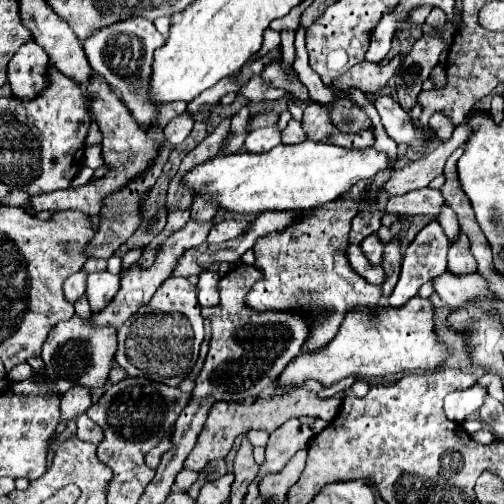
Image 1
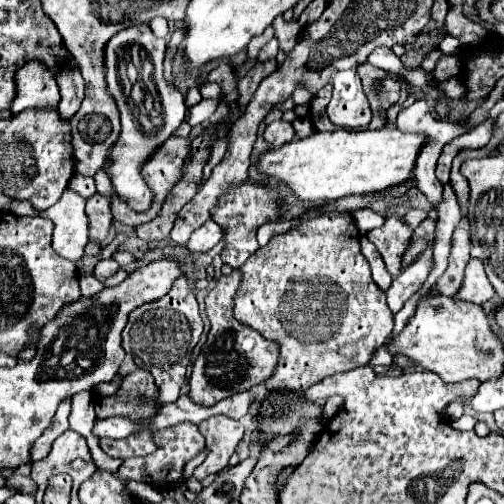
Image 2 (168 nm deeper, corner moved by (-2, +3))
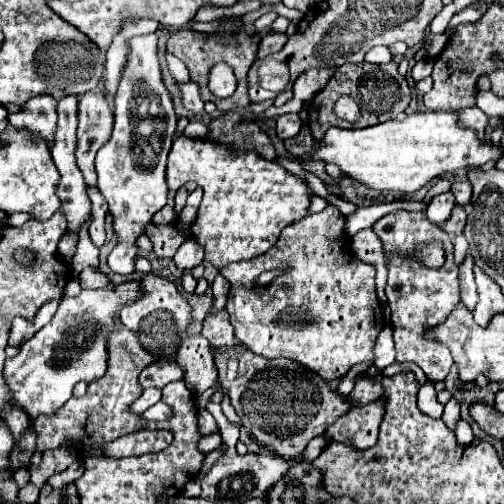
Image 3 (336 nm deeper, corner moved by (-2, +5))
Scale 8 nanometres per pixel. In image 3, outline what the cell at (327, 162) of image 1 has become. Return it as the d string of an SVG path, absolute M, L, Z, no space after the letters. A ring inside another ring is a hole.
M424 111L364 129L330 127L324 139L316 141L316 149L310 159L340 167L344 177L362 183L368 189L408 195L448 171L482 167L486 161L498 159L500 155L498 145L482 143L472 129L458 127L456 113Z

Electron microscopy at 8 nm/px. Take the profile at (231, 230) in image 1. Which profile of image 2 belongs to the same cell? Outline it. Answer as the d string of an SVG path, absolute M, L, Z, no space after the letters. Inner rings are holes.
M206 221L200 229L192 233L192 237L186 243L186 249L190 253L206 253L210 251L218 241L222 239L222 229L214 221Z

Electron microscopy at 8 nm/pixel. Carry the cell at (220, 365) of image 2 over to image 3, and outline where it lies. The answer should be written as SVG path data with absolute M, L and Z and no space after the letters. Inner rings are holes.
M226 309L206 315L202 335L210 341L212 349L214 347L238 347L238 339L236 339L236 335L232 331Z

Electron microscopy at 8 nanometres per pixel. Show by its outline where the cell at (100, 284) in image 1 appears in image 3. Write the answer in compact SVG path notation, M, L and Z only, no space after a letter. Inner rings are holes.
M138 35L132 37L130 55L122 71L122 79L114 97L114 131L112 139L96 155L96 173L98 189L110 205L114 217L114 231L120 235L120 245L108 255L108 267L114 273L128 275L134 271L136 257L136 237L144 233L144 227L150 223L152 215L166 205L166 157L176 135L178 117L174 113L172 95L164 85L162 69L158 61L158 35ZM154 95L160 97L162 115L144 115L140 109L142 103L148 103Z

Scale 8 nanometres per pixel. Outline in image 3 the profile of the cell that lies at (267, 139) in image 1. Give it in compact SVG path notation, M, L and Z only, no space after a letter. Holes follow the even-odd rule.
M288 113L288 115L280 115L276 119L276 135L284 141L284 139L290 139L294 135L298 135L302 127L302 121L296 113Z

